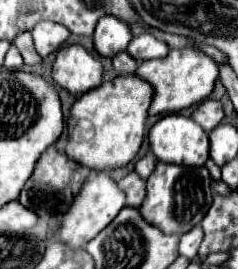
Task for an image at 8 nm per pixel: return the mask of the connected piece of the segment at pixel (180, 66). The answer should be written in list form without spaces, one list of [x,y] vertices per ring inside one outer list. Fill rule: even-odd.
[[[187,46],[187,48],[171,48],[169,54],[161,60],[141,62],[137,68],[137,76],[145,78],[155,88],[153,102],[149,108],[149,114],[155,116],[155,114],[179,112],[183,108],[203,102],[213,92],[213,84],[219,76],[219,68],[213,58],[209,58],[207,54],[199,54],[199,50]]]

